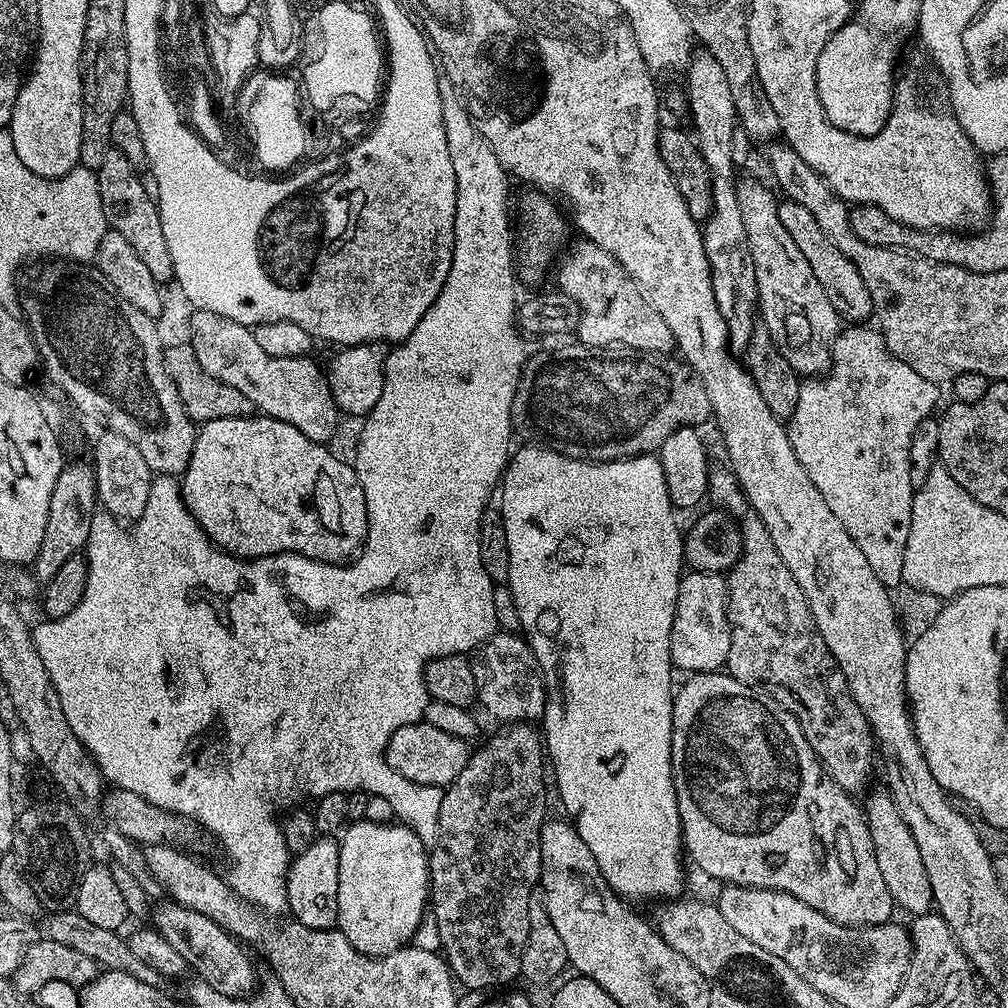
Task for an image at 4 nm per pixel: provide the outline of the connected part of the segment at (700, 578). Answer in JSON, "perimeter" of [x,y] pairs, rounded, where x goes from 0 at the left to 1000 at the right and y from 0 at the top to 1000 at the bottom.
{"perimeter":[[[680,566],[673,581],[669,621],[665,625],[665,653],[679,669],[712,667],[722,658],[725,621],[722,620],[722,577],[708,567]]]}

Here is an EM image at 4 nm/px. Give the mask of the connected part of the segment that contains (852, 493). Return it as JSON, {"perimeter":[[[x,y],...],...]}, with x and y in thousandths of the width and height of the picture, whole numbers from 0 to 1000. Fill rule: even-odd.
{"perimeter":[[[841,323],[834,328],[829,335],[829,348],[827,350],[827,360],[820,371],[813,375],[802,375],[795,380],[792,391],[792,403],[788,403],[788,411],[781,418],[782,434],[788,442],[788,450],[792,450],[792,458],[804,470],[804,478],[812,482],[812,487],[815,489],[815,494],[819,494],[819,502],[827,509],[827,514],[839,522],[839,530],[847,534],[851,546],[859,550],[859,558],[863,558],[863,565],[871,569],[871,573],[877,578],[878,583],[885,584],[895,577],[895,554],[899,550],[899,534],[903,534],[903,510],[905,509],[905,459],[903,458],[903,442],[907,435],[907,427],[916,417],[922,416],[929,405],[929,400],[933,397],[934,382],[923,379],[911,371],[911,367],[903,367],[899,359],[895,359],[881,346],[877,338],[877,331],[872,324],[857,325],[861,323]]]}

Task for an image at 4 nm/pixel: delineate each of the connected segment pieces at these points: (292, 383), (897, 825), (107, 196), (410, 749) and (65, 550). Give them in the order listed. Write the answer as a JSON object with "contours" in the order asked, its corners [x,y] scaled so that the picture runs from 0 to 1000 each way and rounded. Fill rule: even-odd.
{"contours":[[[[203,306],[189,311],[190,318],[187,325],[190,328],[188,340],[194,357],[204,367],[204,371],[212,371],[216,379],[224,379],[224,383],[232,383],[232,387],[240,387],[244,395],[248,395],[251,406],[263,413],[271,413],[273,417],[284,419],[309,437],[325,438],[333,429],[333,413],[335,406],[320,364],[310,358],[309,352],[296,355],[268,355],[252,339],[250,325],[237,321],[228,315],[220,315],[220,312],[212,312]]],[[[880,785],[860,787],[861,795],[856,795],[855,805],[861,815],[863,831],[867,835],[867,843],[871,851],[871,861],[875,863],[875,871],[879,874],[879,883],[883,883],[886,898],[890,902],[898,901],[906,910],[916,909],[926,904],[925,880],[919,868],[919,859],[915,855],[915,847],[911,844],[911,835],[907,835],[907,827],[903,827],[903,819],[891,808],[891,800],[885,795]]],[[[108,146],[105,157],[97,168],[101,208],[105,212],[108,227],[121,232],[121,236],[125,236],[129,244],[133,244],[137,257],[149,268],[149,272],[153,272],[155,281],[163,284],[166,283],[166,278],[172,277],[169,248],[161,232],[159,208],[155,204],[152,191],[146,182],[143,184],[139,180],[139,175],[135,171],[138,171],[136,164],[130,163],[125,153],[121,153],[116,147]]],[[[424,716],[404,718],[391,724],[381,745],[383,756],[388,762],[395,764],[399,772],[412,778],[422,778],[432,782],[440,782],[448,778],[450,772],[458,768],[465,749],[465,735],[454,732],[450,728],[444,728],[442,724],[435,724],[435,720],[427,720]]],[[[64,459],[63,465],[58,470],[58,478],[54,478],[54,490],[50,490],[50,506],[46,510],[46,530],[42,530],[42,542],[34,557],[34,570],[37,576],[47,577],[50,573],[54,573],[54,568],[65,559],[65,554],[76,551],[87,539],[89,520],[96,504],[95,470],[90,459]]]]}

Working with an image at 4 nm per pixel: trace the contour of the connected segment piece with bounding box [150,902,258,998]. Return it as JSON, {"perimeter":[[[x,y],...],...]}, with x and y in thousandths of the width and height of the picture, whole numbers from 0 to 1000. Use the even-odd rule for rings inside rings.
{"perimeter":[[[174,895],[159,897],[150,902],[149,917],[154,921],[177,946],[187,955],[188,961],[195,964],[197,971],[216,982],[216,986],[225,988],[245,989],[247,985],[255,979],[254,960],[250,957],[250,952],[245,948],[243,938],[235,933],[216,915],[204,911],[204,907],[196,907],[196,903],[188,903],[185,899]]]}

